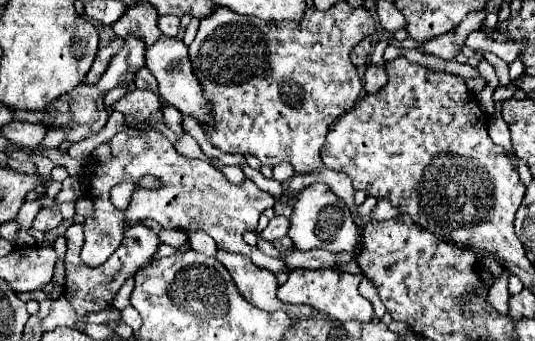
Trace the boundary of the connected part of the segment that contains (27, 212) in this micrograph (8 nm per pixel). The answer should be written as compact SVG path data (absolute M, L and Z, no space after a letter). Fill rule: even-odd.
M26 200L24 202L24 206L20 208L20 212L18 212L18 218L16 218L16 222L20 224L20 228L24 228L24 230L28 230L30 226L32 226L32 220L36 218L36 212L42 208L42 204L40 204L40 200Z

